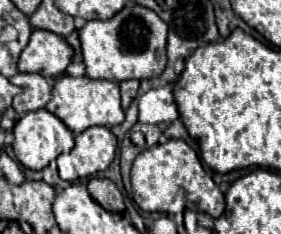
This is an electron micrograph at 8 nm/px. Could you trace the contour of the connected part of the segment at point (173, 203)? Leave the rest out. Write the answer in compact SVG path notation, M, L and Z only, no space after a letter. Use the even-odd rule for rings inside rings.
M169 139L163 145L141 151L131 167L131 185L133 201L149 213L169 213L175 215L193 203L199 211L209 213L211 217L221 217L225 211L223 193L217 189L213 179L203 171L203 165L197 153L183 139Z

